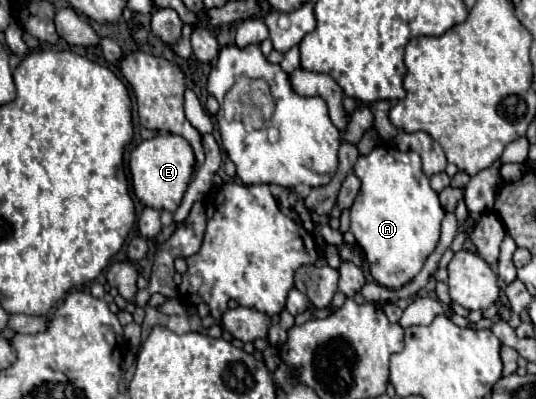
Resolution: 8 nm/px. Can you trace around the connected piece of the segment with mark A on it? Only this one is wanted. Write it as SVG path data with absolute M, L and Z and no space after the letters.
M376 146L370 154L358 158L354 174L360 178L362 188L350 208L350 232L364 250L372 278L386 288L400 290L434 252L440 240L444 208L430 188L416 152Z

